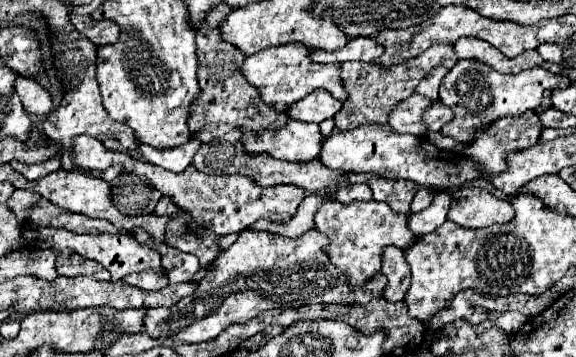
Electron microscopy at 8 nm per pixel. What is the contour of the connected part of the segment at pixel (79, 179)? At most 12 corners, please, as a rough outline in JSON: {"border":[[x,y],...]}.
{"border":[[53,171],[35,193],[117,229],[165,239],[173,215],[123,215],[111,183],[85,171]]}

